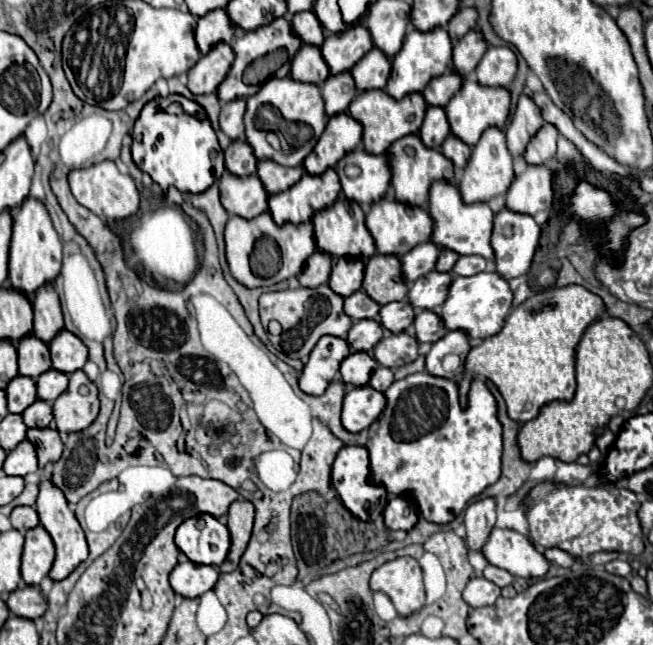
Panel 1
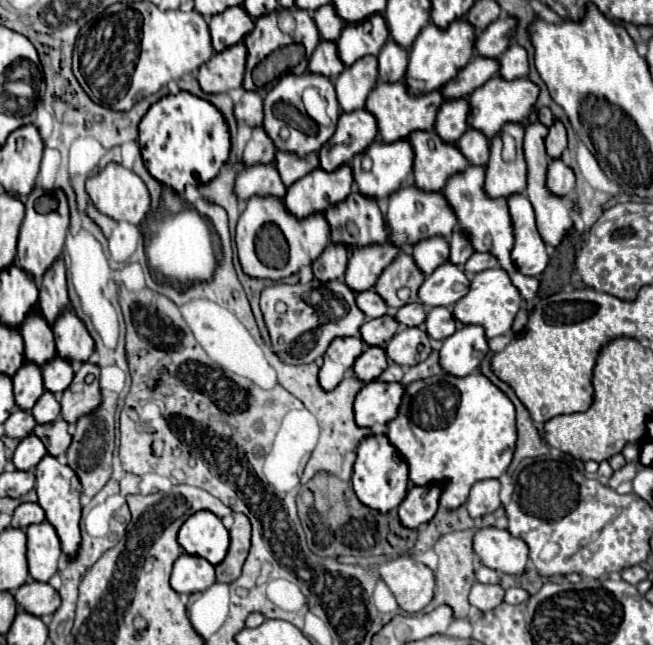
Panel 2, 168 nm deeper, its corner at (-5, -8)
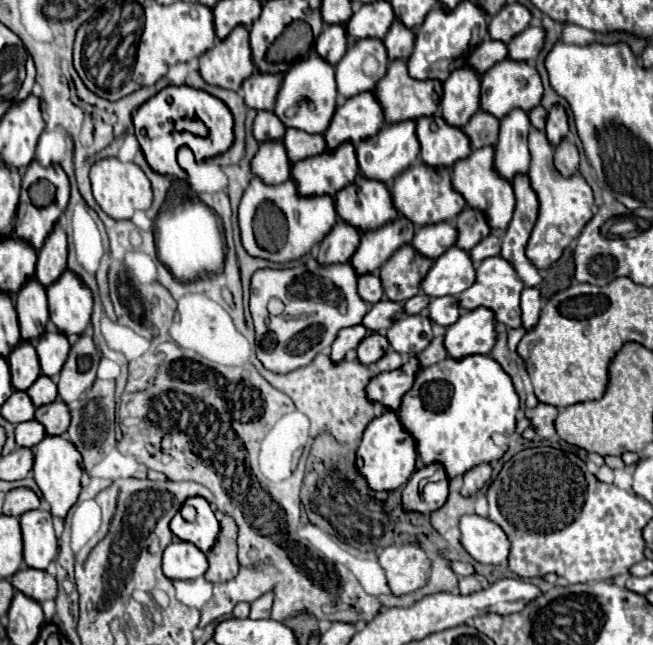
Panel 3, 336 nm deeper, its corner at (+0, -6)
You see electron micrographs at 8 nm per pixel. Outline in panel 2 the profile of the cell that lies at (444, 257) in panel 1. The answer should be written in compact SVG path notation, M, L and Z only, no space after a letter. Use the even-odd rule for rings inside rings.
M459 230L453 232L453 238L451 238L451 244L449 246L451 246L449 262L455 264L455 266L463 266L471 258L471 254L473 254L473 248L469 246L469 240Z

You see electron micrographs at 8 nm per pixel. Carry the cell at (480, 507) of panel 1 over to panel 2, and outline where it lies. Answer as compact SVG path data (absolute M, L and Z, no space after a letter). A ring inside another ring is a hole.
M489 480L489 482L477 482L477 486L473 486L471 494L469 494L469 502L465 504L469 510L469 516L473 520L477 518L485 518L489 514L493 514L499 506L499 480Z

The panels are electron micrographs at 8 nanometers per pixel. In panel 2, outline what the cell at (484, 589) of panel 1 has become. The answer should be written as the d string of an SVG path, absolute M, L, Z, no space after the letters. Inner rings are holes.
M477 582L471 588L469 602L471 602L471 606L475 606L479 610L493 610L503 602L503 594L505 594L505 590L501 586L497 586L497 584L481 584L481 582Z

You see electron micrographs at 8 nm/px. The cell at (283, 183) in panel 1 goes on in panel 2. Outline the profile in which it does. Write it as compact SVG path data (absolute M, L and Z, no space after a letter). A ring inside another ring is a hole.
M277 152L275 154L275 168L281 176L281 182L289 188L293 186L299 178L307 176L309 172L313 172L319 166L317 162L317 154L309 154L309 158L293 158L293 154L285 154L285 152Z

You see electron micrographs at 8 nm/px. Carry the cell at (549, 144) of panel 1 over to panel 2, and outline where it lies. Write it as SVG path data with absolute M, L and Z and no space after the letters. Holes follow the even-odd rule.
M555 120L555 124L549 128L549 134L545 138L545 150L551 158L561 158L561 152L565 146L567 146L565 126L559 120Z

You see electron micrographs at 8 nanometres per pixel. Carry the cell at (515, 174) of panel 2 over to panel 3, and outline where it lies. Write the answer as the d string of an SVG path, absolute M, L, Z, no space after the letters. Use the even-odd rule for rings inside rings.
M520 108L512 110L502 118L500 138L496 144L496 170L506 180L512 180L516 174L526 174L530 166L528 152L528 132L530 132L528 114Z

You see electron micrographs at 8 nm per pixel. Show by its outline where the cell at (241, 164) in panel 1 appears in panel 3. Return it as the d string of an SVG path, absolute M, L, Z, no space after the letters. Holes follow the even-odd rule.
M260 110L254 120L254 136L258 142L264 140L278 140L286 132L286 126L272 110Z

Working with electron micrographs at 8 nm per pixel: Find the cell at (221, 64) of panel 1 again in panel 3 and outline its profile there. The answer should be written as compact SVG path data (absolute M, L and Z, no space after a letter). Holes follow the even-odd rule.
M236 26L224 40L218 40L214 48L200 56L202 78L226 90L238 90L254 70L246 26Z

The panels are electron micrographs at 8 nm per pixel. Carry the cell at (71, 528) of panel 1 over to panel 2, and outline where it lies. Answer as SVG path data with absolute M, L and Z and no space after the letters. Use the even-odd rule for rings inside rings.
M45 456L35 468L35 476L37 476L35 490L39 494L39 506L45 510L45 518L55 528L55 532L57 532L57 536L61 540L63 554L67 556L67 560L73 560L77 556L77 552L79 552L79 546L81 546L81 530L79 530L81 484L77 482L77 474L73 474L73 470L69 470L69 466L59 464L57 458Z

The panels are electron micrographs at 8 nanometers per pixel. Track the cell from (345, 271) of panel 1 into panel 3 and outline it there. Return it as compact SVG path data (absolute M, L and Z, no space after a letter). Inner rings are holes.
M398 216L396 220L376 228L376 230L364 232L360 246L358 246L356 254L352 256L350 264L354 266L354 270L358 274L376 272L400 246L412 242L414 230L416 228L408 218Z

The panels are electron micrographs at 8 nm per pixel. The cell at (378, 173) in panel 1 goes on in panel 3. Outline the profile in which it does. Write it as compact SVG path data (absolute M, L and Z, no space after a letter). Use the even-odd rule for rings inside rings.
M402 120L400 124L384 124L376 136L356 144L356 154L358 154L360 170L364 172L364 176L372 180L380 180L380 182L392 182L420 154L420 142L416 138L416 122Z

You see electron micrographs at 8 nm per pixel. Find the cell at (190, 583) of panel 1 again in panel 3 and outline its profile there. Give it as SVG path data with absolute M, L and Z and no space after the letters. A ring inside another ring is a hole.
M172 540L162 556L164 574L170 580L192 580L204 576L208 570L206 554L190 542Z

